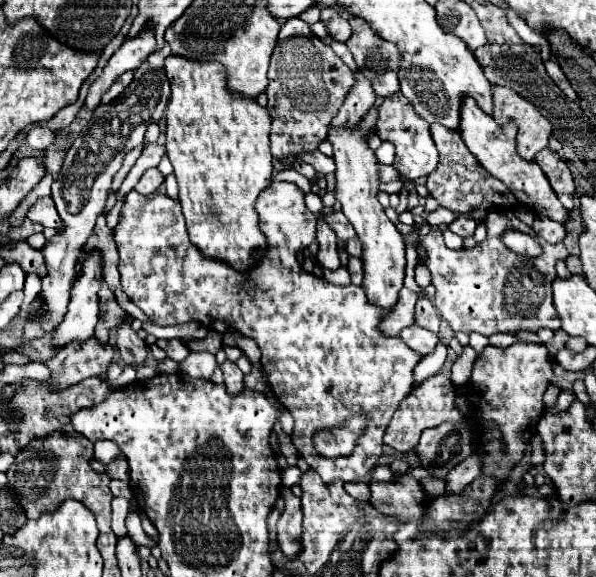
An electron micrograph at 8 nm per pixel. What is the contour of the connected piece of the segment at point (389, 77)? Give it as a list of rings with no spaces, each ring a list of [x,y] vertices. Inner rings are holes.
[[[370,25],[356,29],[346,41],[358,69],[372,81],[376,95],[392,95],[400,89],[400,51],[390,41],[378,37]]]

